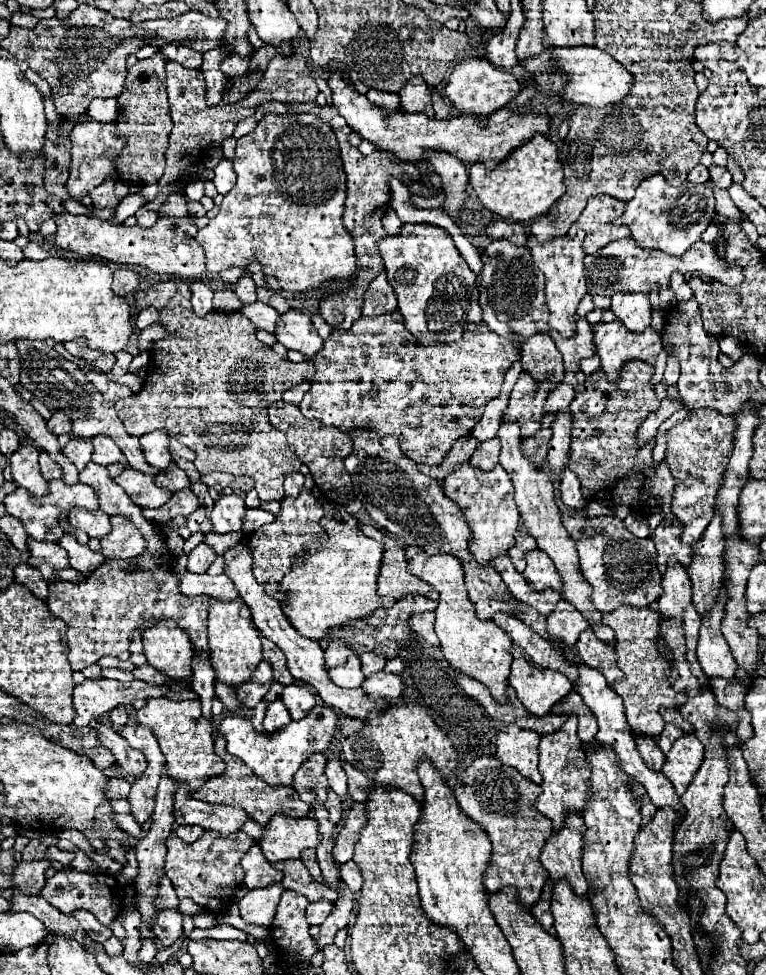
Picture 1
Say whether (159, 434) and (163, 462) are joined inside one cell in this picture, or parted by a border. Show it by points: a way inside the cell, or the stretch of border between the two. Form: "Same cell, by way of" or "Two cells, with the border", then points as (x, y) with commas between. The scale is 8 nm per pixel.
Same cell, by way of (158, 459)

